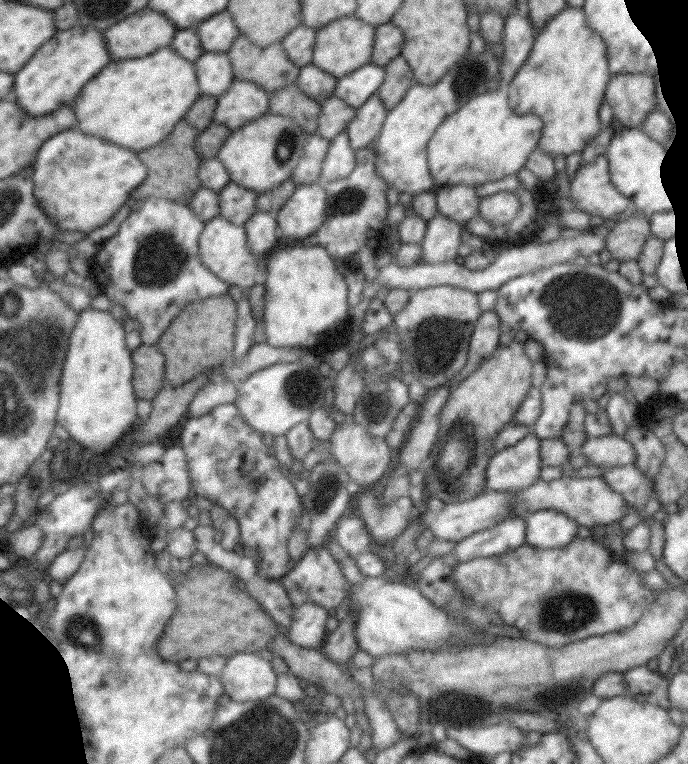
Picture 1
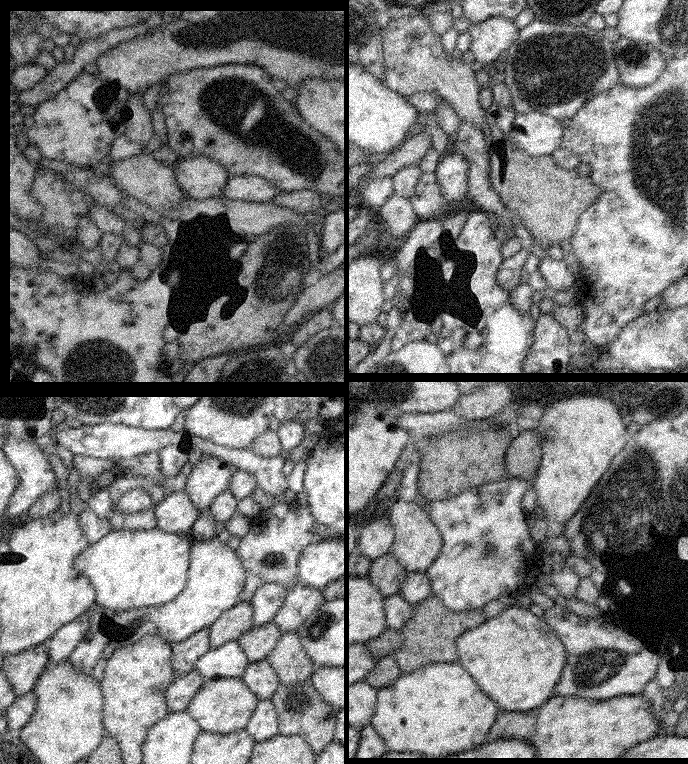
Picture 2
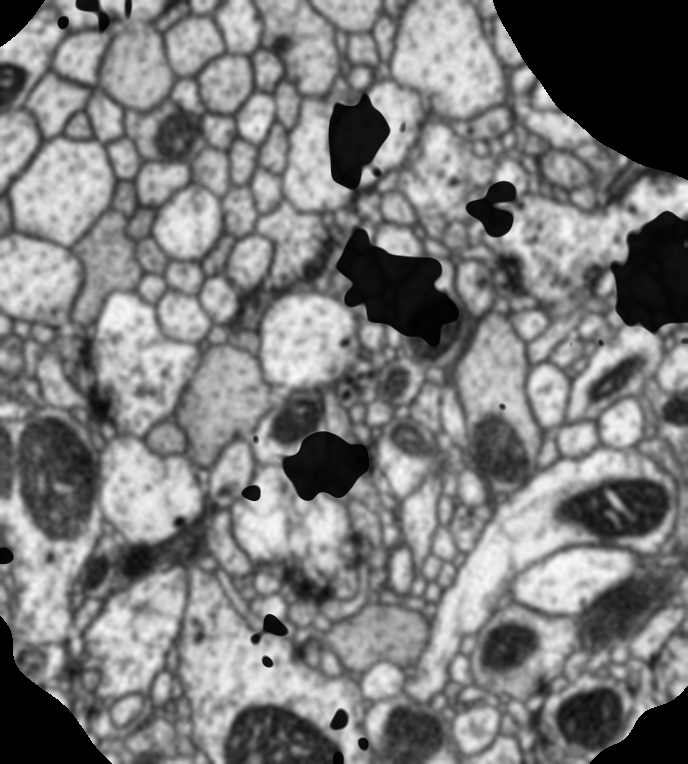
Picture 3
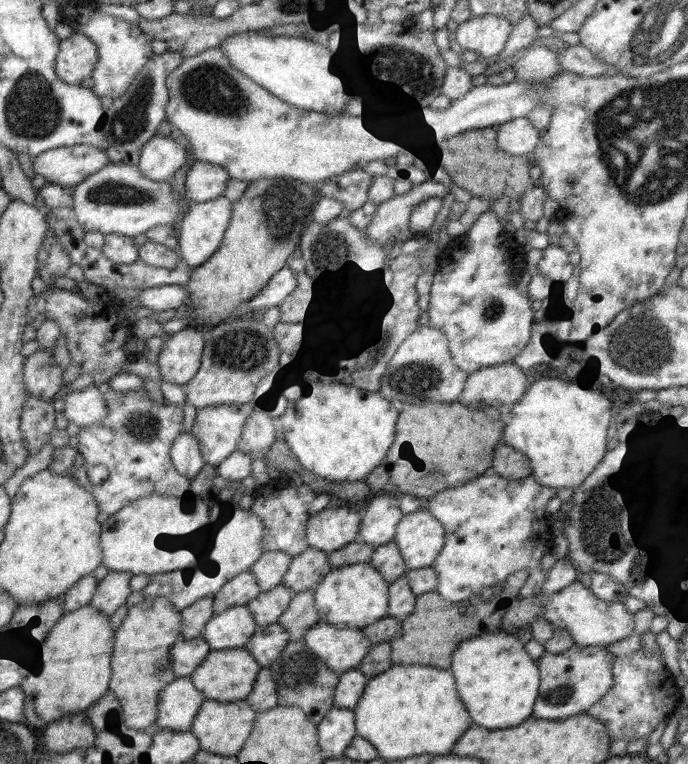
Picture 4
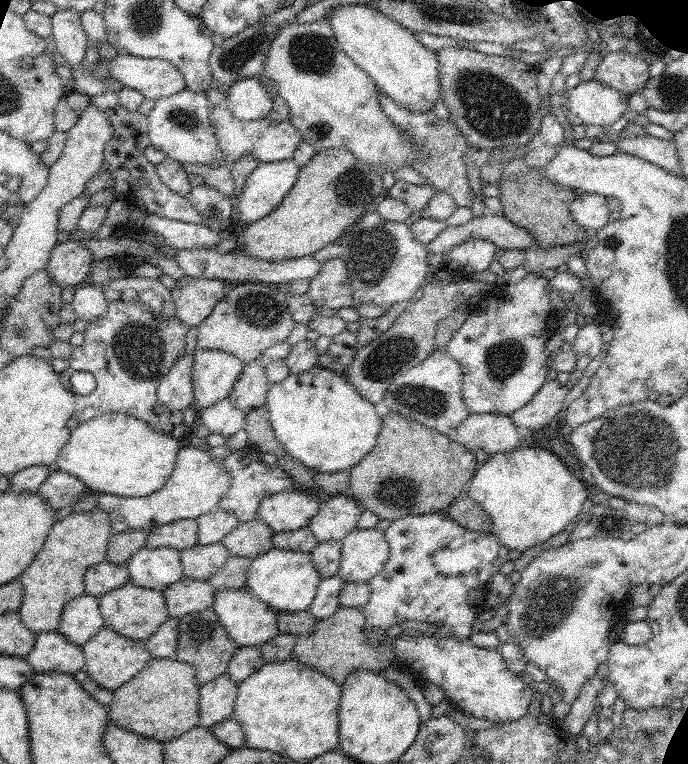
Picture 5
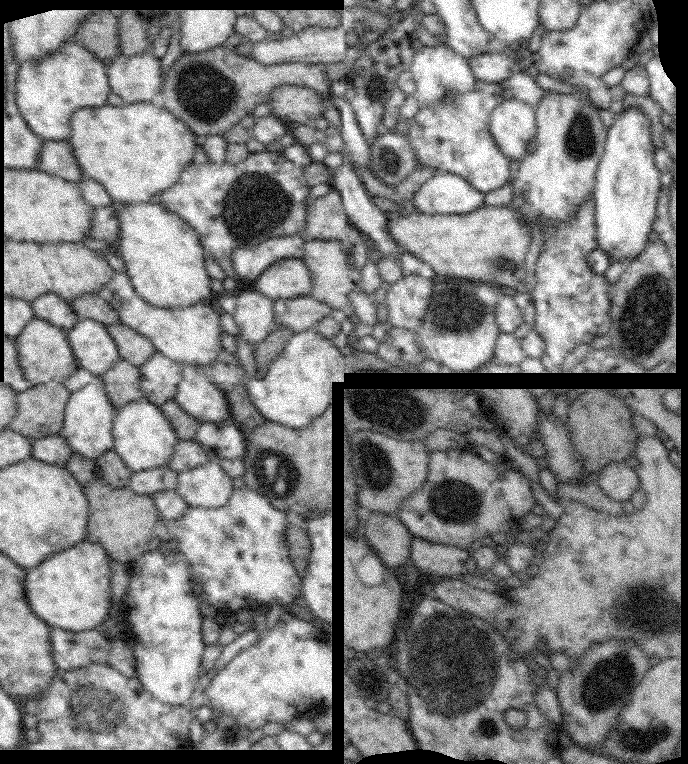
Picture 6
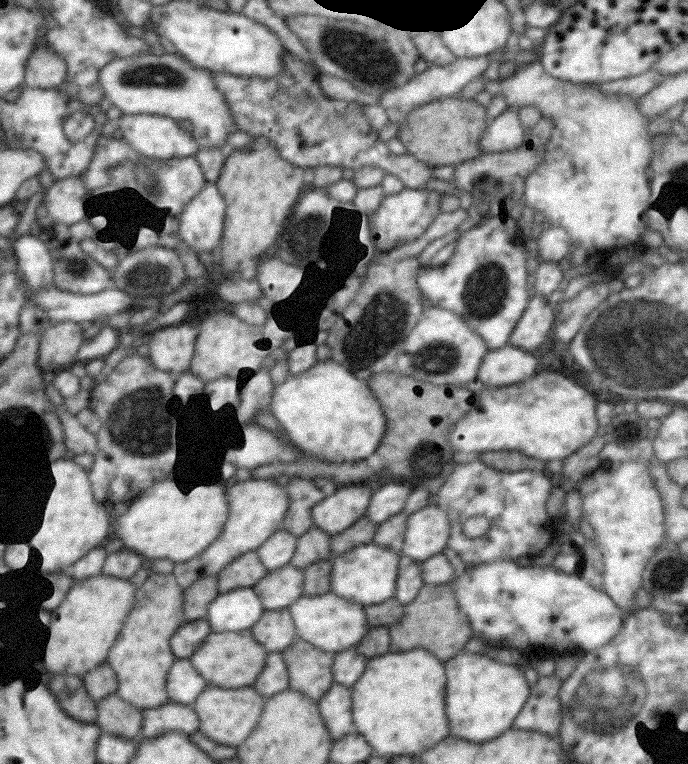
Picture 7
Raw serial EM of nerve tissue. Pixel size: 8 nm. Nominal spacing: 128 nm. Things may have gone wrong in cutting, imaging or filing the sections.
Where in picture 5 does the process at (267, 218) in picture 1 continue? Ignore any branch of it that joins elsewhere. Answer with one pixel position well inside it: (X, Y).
(339, 517)

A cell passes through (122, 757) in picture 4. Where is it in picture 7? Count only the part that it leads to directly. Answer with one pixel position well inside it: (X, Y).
(115, 716)

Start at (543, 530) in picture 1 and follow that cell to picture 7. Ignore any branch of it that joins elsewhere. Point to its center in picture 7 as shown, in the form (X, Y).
(159, 138)

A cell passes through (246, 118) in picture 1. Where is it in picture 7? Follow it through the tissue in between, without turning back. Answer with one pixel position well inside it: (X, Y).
(327, 622)

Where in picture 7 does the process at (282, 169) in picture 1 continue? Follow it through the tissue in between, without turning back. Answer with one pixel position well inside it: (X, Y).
(366, 574)

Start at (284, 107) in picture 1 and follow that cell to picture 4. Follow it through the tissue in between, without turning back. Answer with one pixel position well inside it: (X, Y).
(302, 613)

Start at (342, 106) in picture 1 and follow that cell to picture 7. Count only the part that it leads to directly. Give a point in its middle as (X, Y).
(277, 590)

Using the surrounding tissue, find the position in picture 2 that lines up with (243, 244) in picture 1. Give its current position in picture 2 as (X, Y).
(392, 541)

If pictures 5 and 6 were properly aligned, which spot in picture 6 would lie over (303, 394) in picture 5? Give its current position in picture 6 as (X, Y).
(314, 365)

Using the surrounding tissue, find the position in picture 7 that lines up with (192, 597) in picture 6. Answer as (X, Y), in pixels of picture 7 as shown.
(528, 577)

